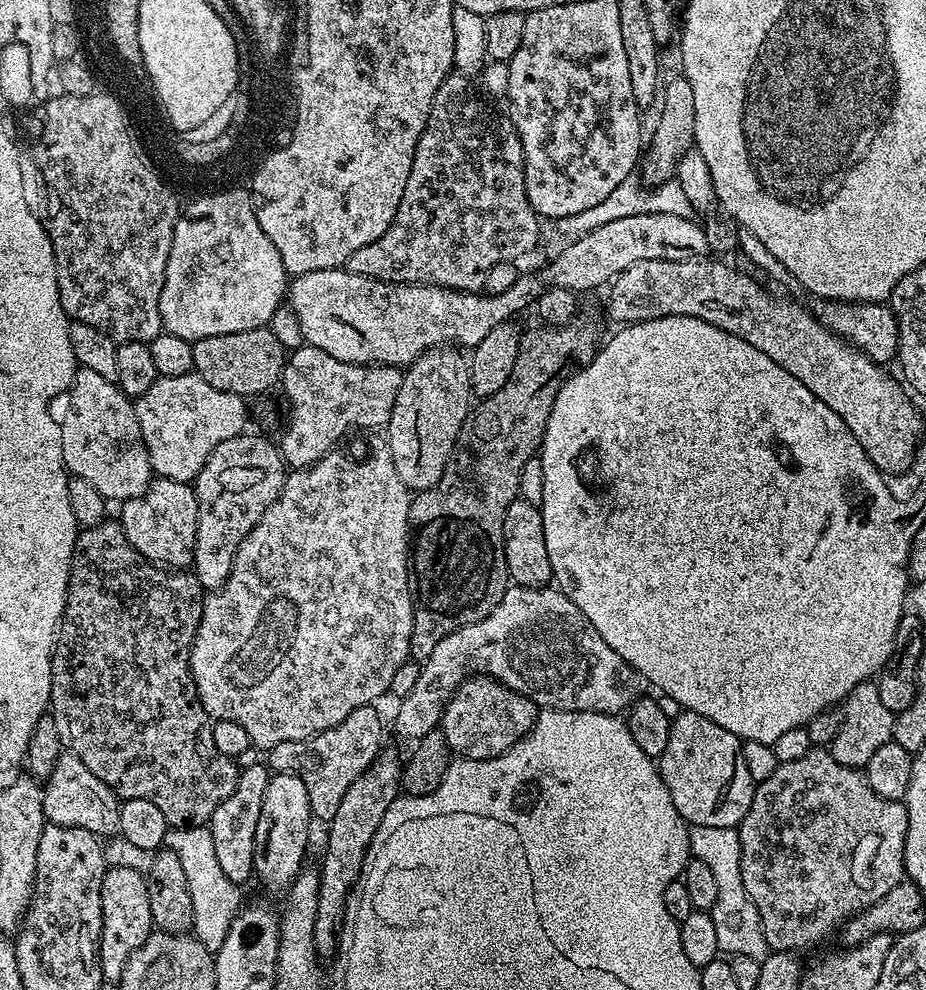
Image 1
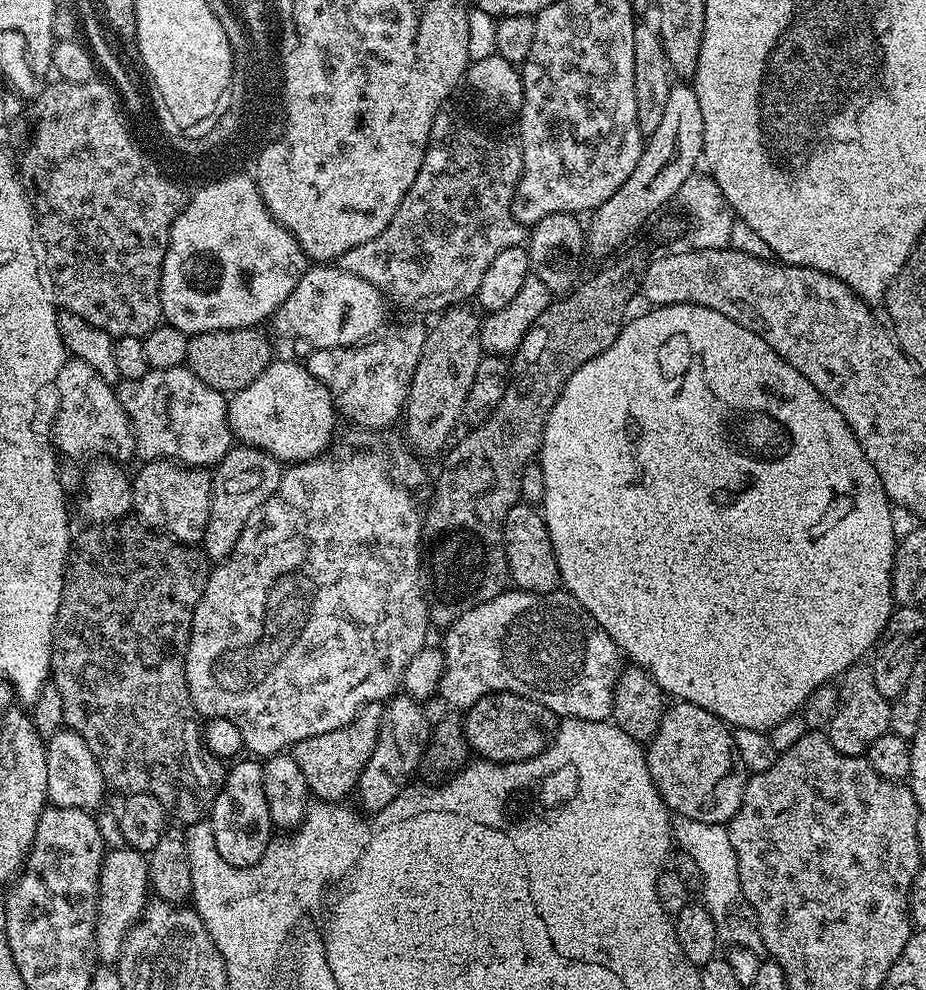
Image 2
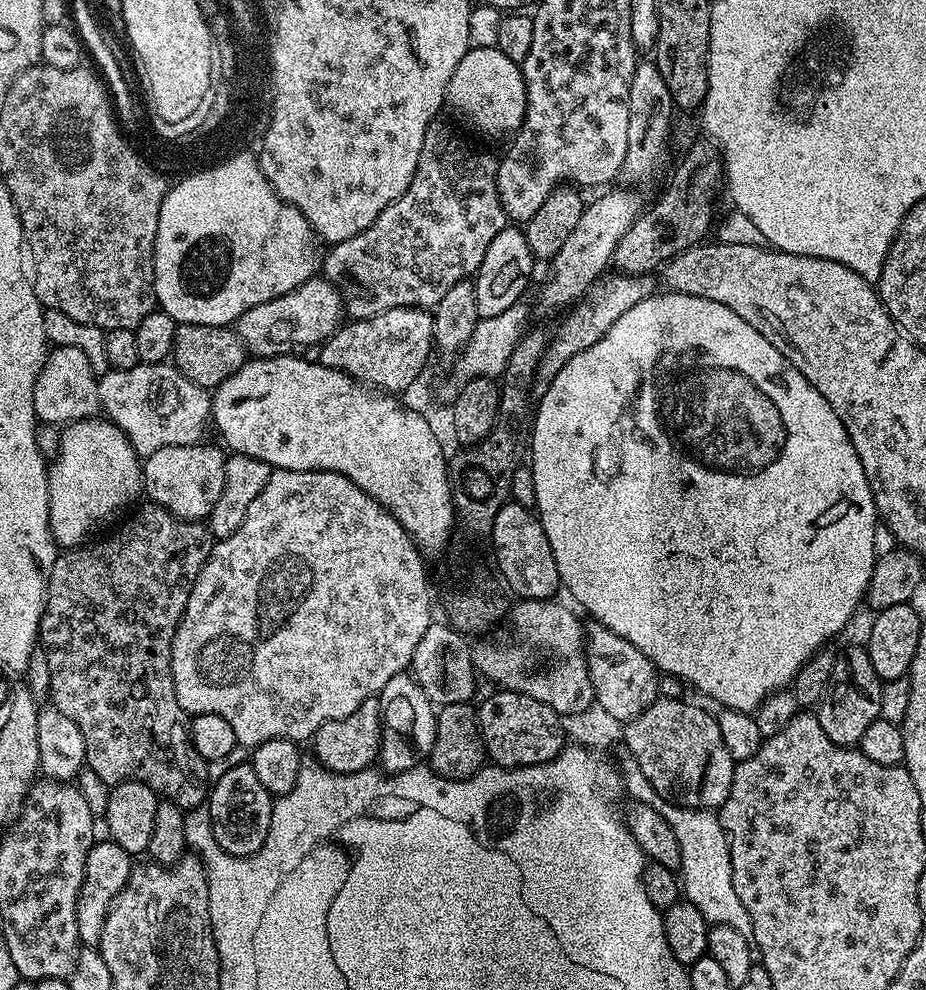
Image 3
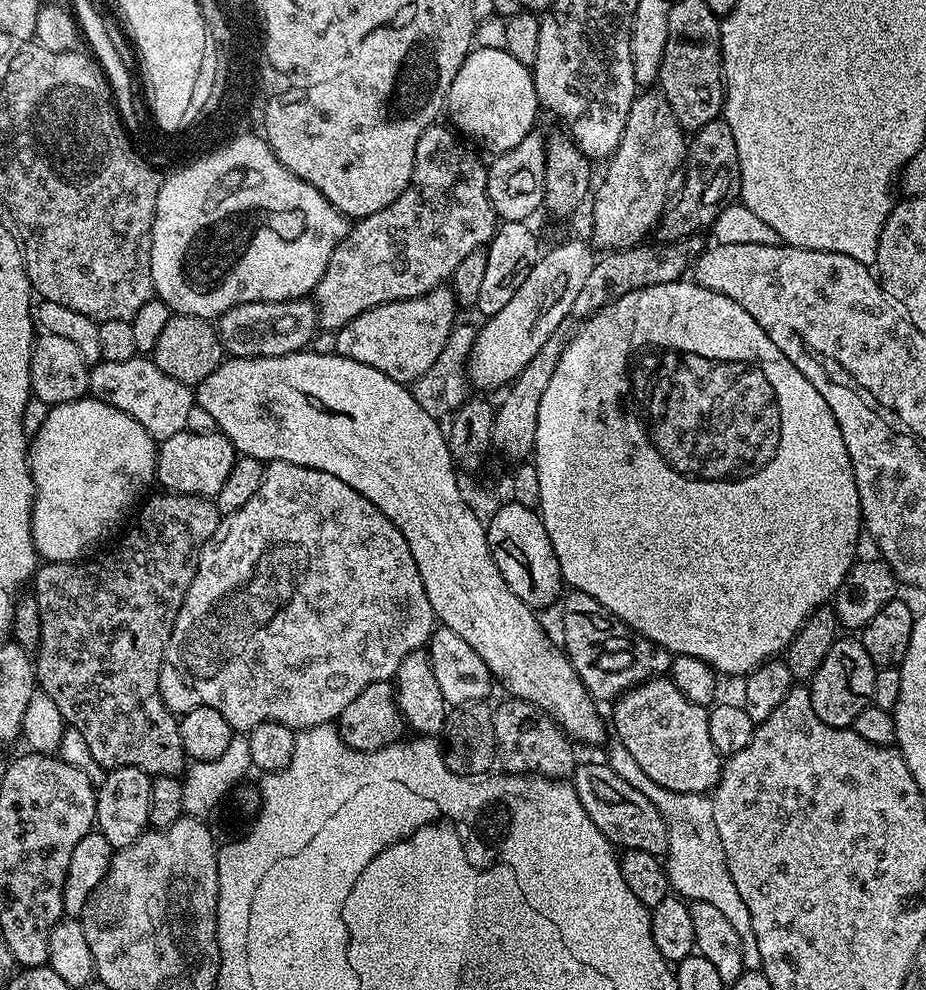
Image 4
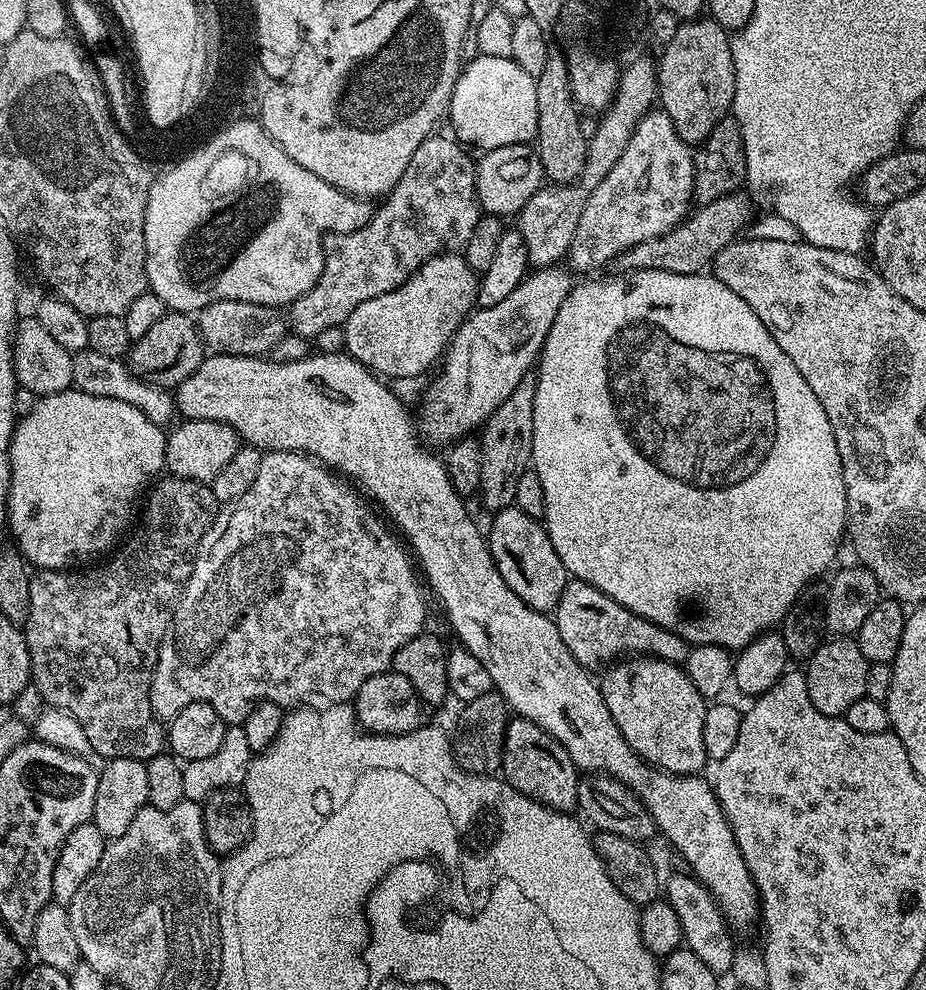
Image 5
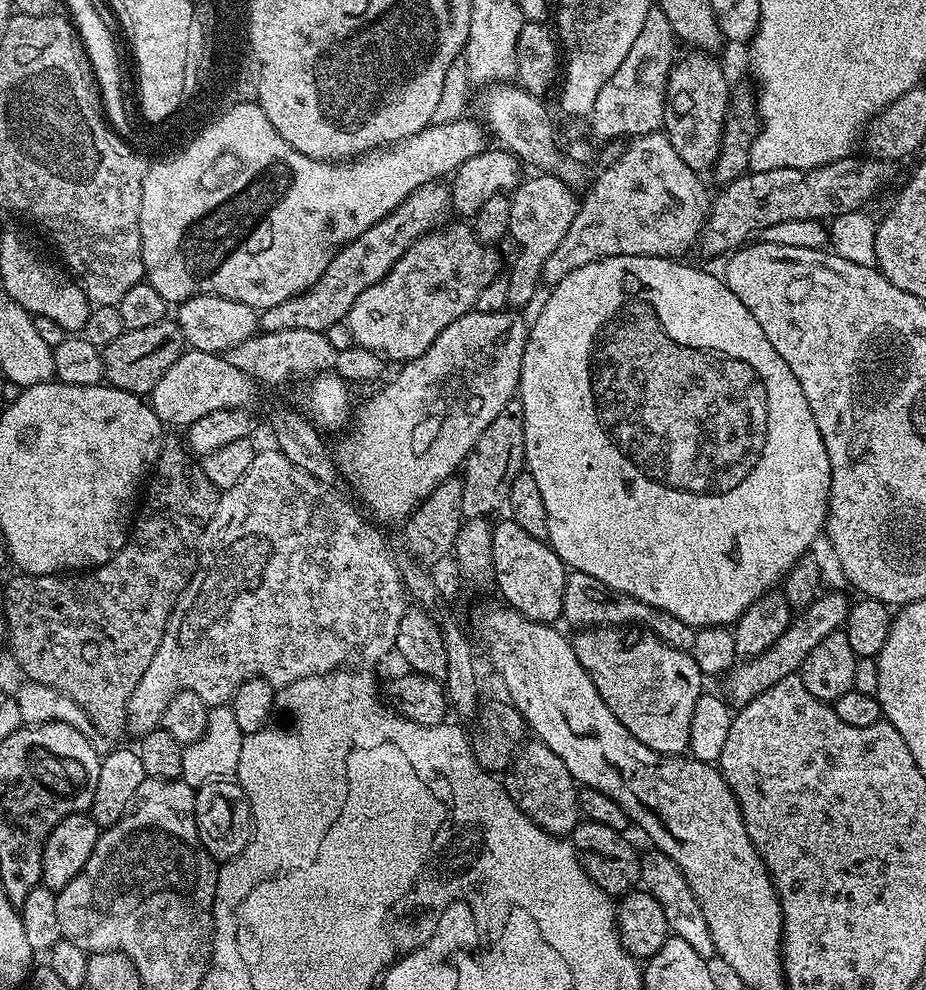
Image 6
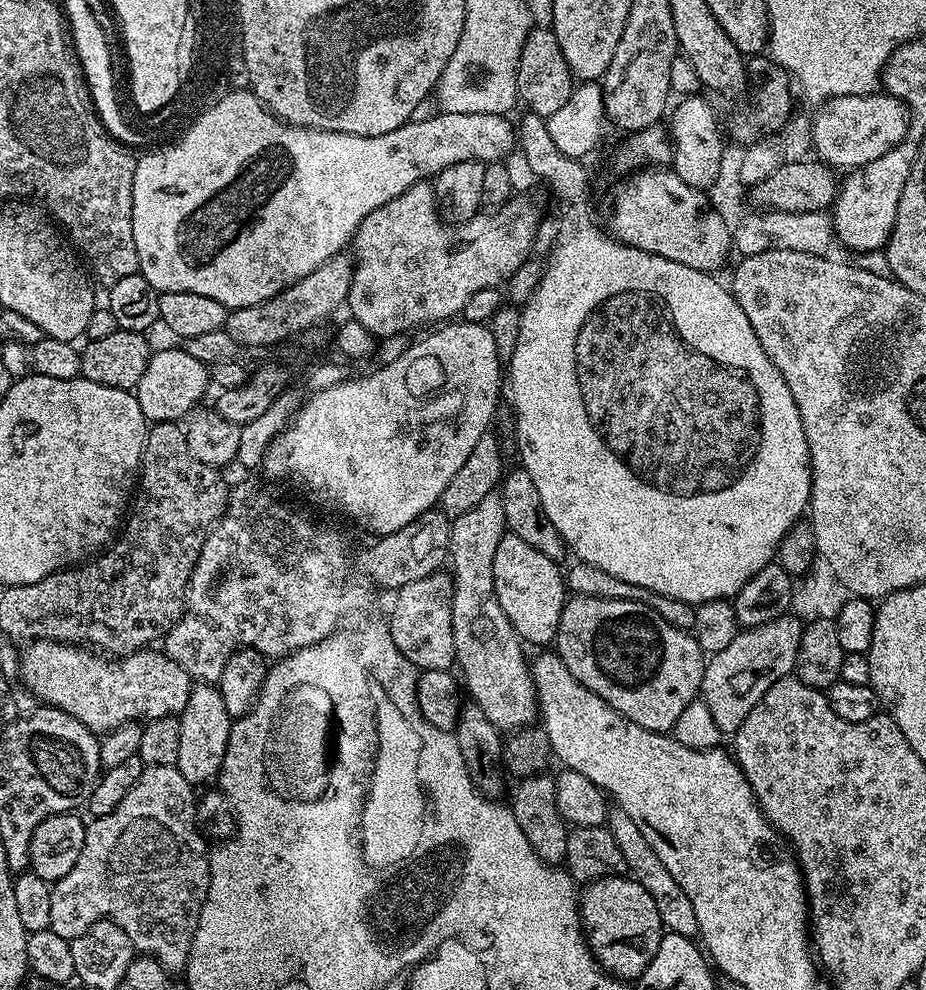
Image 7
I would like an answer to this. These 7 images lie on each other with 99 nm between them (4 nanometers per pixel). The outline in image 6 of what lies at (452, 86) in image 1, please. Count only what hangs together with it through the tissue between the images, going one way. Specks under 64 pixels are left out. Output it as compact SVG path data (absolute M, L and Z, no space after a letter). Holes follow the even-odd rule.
M433 182L414 190L414 194L407 196L386 218L345 244L336 253L330 266L326 266L322 278L314 282L314 286L294 298L286 298L286 302L278 302L278 306L263 309L258 316L259 331L307 329L326 332L328 327L347 317L350 306L354 306L362 290L370 290L370 286L374 286L374 282L390 271L394 262L406 254L415 240L427 232L436 231L449 219L448 212L452 211L452 190L447 183Z

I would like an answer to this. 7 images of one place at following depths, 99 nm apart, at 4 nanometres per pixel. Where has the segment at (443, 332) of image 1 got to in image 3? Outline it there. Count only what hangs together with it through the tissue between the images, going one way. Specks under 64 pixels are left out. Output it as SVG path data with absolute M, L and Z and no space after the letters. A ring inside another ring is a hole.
M313 278L290 290L290 294L282 294L270 302L262 302L246 310L246 314L236 319L234 327L245 349L253 357L282 356L304 349L308 344L323 344L336 333L344 315L344 300L340 297L340 291L329 280Z

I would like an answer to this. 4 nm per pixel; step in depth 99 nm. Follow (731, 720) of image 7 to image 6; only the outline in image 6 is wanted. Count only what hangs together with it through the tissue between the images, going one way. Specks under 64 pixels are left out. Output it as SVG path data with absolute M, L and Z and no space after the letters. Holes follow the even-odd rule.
M828 590L817 596L812 605L803 609L793 619L786 634L782 634L782 638L778 638L778 642L774 646L770 646L770 650L751 658L741 659L723 677L725 688L723 691L726 693L727 699L736 706L749 704L754 698L758 698L758 694L762 694L767 688L774 686L774 682L782 682L782 678L797 675L802 662L806 662L806 654L810 654L810 650L814 650L814 646L818 646L818 642L822 642L822 638L843 629L850 607L850 600L847 600L843 594L844 592L840 590Z

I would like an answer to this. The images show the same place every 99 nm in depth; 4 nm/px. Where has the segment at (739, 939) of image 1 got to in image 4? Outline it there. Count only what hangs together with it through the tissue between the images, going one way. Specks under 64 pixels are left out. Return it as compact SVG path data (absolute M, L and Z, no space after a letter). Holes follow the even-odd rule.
M649 783L643 791L664 816L669 828L666 867L671 891L679 894L685 901L701 900L717 908L731 922L734 930L738 930L738 938L742 938L745 969L759 969L758 938L750 922L750 910L746 910L746 902L742 902L742 894L738 894L738 886L734 886L734 878L728 869L722 838L714 822L712 796L703 792L666 790L654 783Z

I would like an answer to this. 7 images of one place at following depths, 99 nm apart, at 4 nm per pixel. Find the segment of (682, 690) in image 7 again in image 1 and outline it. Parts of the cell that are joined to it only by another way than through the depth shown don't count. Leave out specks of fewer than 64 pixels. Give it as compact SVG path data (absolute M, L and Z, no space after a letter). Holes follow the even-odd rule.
M687 710L679 713L680 717L675 717L670 726L670 738L666 741L666 750L662 750L662 754L658 757L658 771L662 782L666 786L666 790L670 790L670 798L674 798L674 807L678 809L678 814L682 814L684 823L689 826L722 826L723 828L736 828L742 822L742 818L746 818L746 810L750 810L750 802L754 791L754 782L750 778L750 770L746 770L746 762L742 758L742 750L740 749L741 741L734 734L730 734L730 730L722 730L722 726L718 726L718 722L714 722L710 718L702 718L702 714L694 714Z

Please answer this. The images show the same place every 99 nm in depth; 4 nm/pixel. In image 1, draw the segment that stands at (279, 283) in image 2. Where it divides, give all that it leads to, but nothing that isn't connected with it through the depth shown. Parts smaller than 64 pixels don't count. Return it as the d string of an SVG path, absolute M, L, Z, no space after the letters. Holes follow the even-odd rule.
M224 195L204 200L197 215L184 221L179 231L174 232L160 295L163 331L195 342L218 334L238 334L238 330L254 330L271 325L274 310L285 303L289 283L289 274L282 266L278 250L274 250L274 242L270 242L262 226L258 226L256 208L245 200L245 196Z

